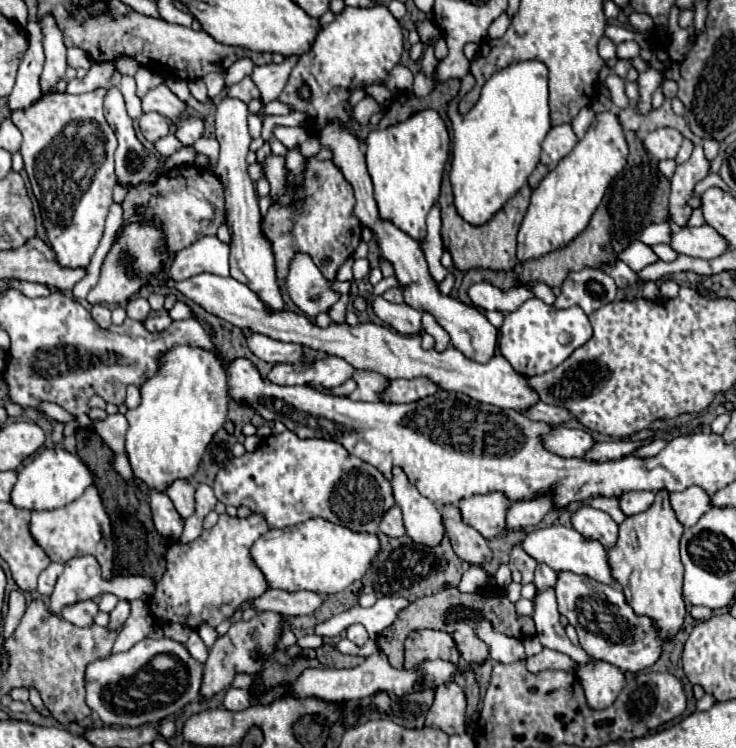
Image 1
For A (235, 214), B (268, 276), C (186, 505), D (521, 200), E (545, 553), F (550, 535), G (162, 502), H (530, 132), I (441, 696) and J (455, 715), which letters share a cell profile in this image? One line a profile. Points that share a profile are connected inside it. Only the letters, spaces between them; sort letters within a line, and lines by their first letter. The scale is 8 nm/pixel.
A B
C
D
E F
G
H
I J

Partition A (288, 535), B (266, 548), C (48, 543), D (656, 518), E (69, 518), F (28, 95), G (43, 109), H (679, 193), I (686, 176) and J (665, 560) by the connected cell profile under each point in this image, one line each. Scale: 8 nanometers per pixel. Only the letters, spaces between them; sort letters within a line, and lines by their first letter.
A B
C E
D J
F
G
H I

